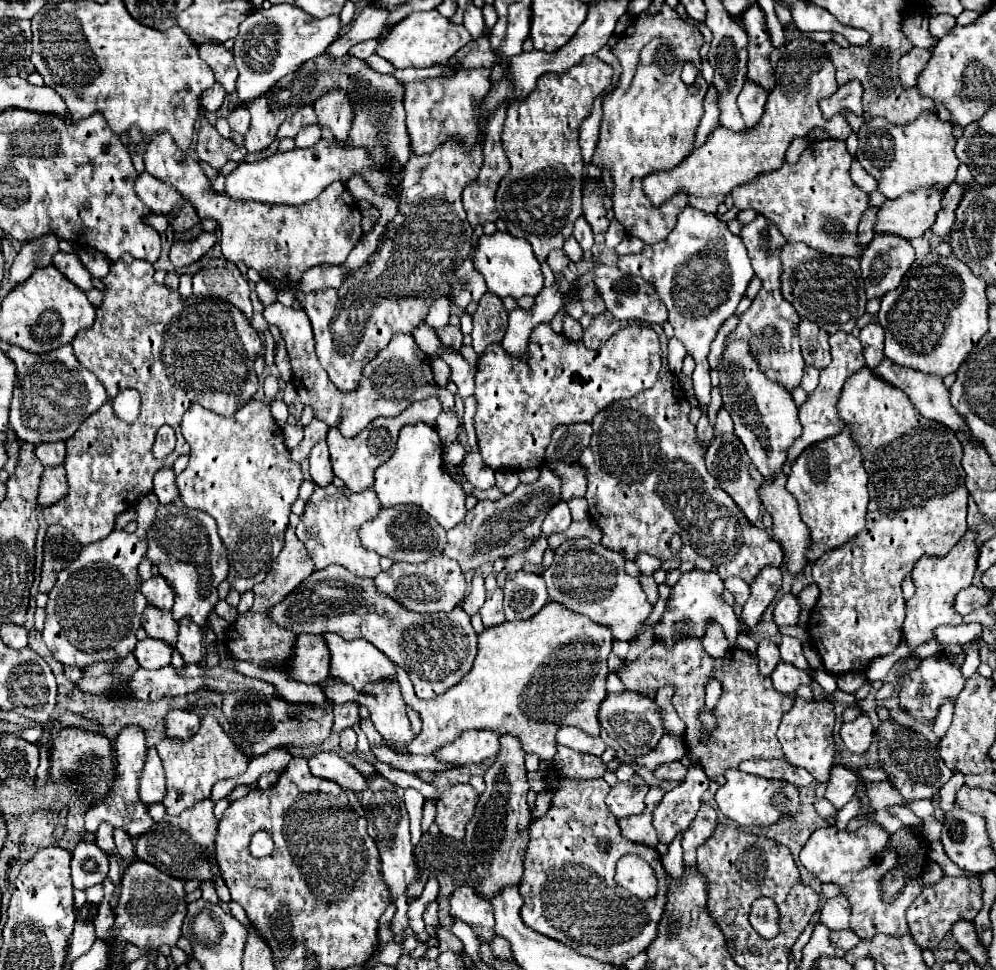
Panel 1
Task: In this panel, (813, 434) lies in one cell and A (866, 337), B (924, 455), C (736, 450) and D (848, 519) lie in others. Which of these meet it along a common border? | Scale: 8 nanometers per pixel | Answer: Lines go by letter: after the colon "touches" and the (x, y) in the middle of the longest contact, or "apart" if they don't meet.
A: touches (862, 351)
B: touches (840, 393)
C: apart
D: touches (815, 442)

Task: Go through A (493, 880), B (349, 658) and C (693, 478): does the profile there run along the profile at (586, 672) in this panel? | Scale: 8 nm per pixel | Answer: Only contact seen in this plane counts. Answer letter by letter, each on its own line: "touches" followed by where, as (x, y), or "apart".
A: touches (518, 738)
B: touches (395, 670)
C: apart

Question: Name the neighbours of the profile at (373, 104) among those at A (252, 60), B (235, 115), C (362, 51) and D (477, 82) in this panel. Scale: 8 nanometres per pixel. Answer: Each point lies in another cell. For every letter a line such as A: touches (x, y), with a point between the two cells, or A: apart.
A: touches (285, 76)
B: touches (249, 120)
C: touches (357, 56)
D: touches (405, 120)

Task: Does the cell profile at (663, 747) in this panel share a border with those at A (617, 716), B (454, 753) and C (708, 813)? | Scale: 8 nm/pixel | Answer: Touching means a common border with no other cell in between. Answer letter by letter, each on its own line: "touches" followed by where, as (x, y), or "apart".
A: touches (652, 749)
B: apart
C: apart

